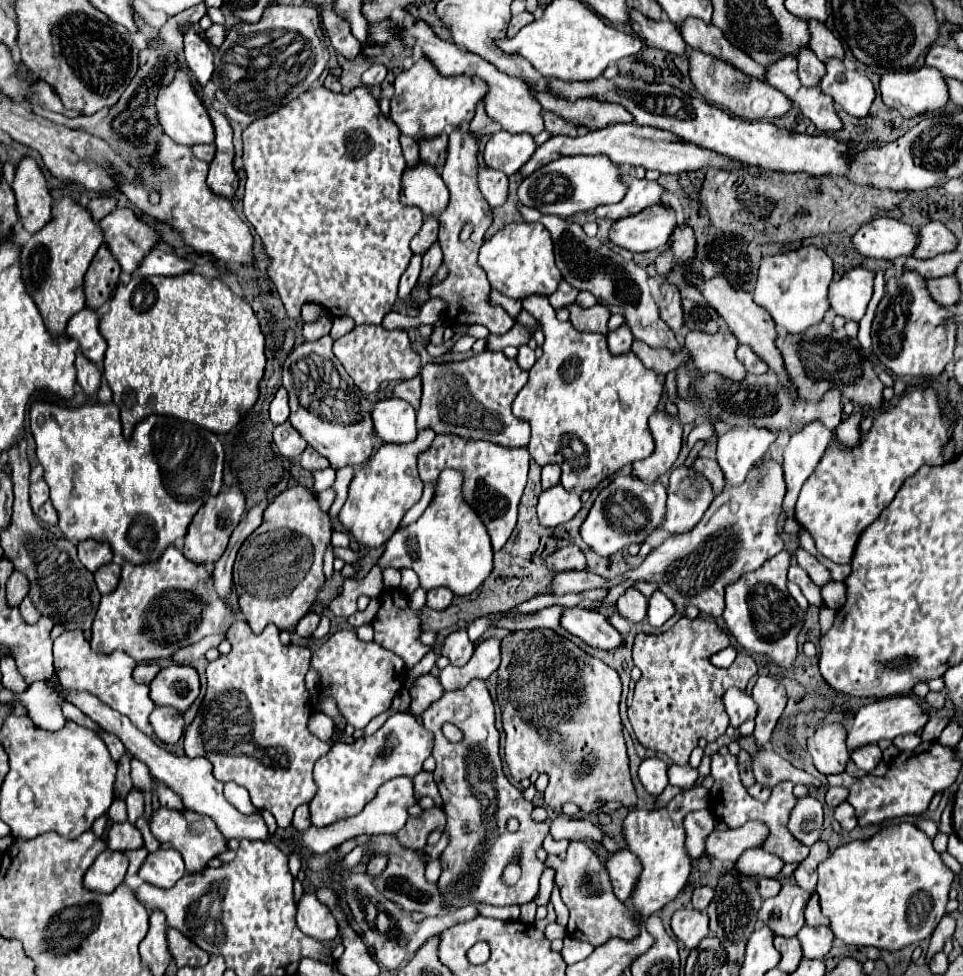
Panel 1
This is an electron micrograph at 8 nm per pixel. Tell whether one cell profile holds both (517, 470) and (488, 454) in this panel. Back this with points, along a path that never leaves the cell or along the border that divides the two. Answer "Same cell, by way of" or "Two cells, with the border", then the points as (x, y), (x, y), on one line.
Same cell, by way of (503, 466)

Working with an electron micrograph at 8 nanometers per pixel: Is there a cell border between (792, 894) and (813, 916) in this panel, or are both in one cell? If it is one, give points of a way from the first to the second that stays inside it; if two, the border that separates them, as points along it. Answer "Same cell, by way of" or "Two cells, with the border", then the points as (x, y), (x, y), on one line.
Two cells, with the border (806, 924), (804, 918), (804, 910), (807, 906), (807, 903), (809, 902), (809, 899), (811, 898), (812, 892)

